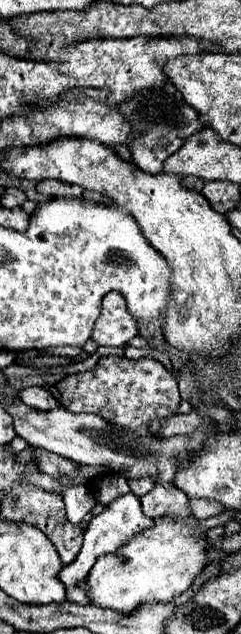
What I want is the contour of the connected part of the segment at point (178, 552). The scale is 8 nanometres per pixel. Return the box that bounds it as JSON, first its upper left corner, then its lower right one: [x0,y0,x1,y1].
[87,517,207,613]

